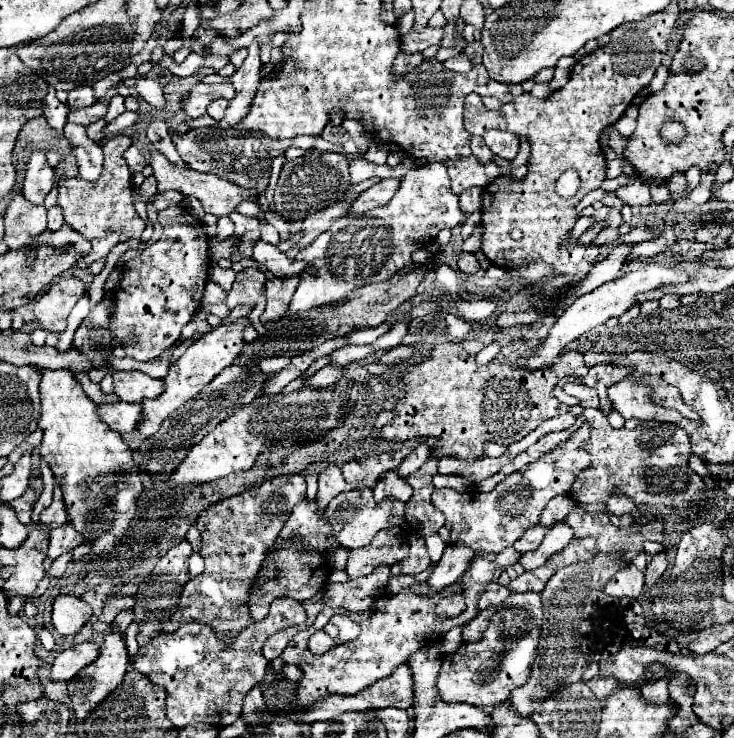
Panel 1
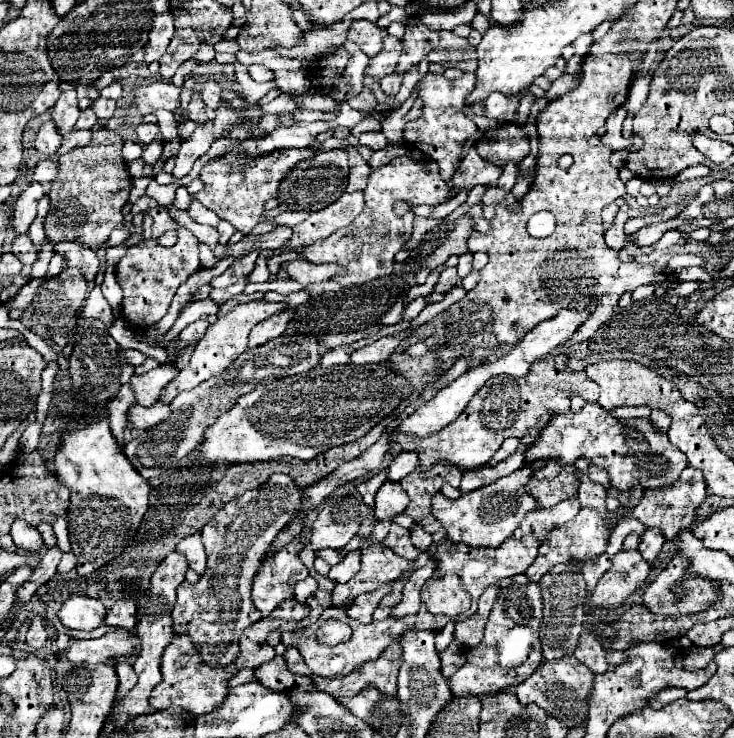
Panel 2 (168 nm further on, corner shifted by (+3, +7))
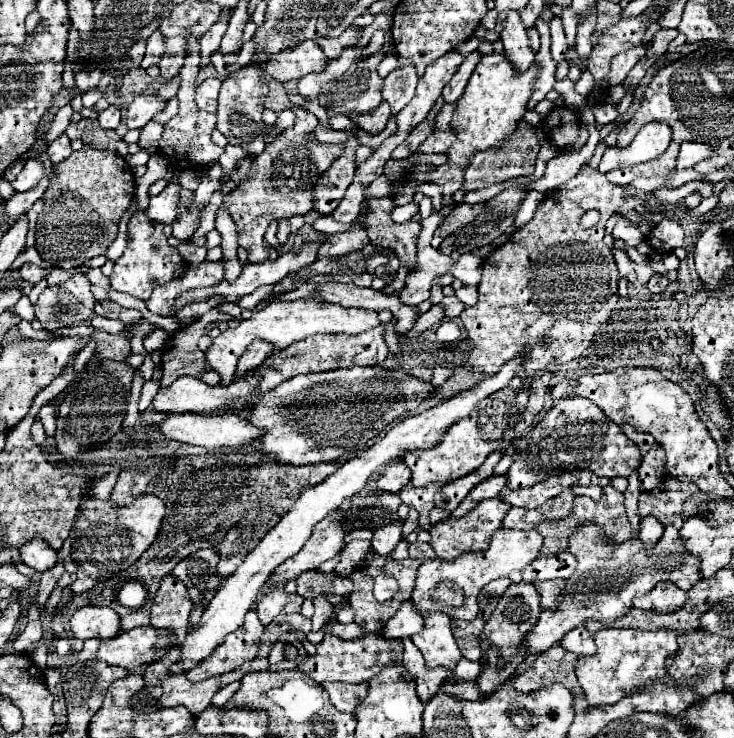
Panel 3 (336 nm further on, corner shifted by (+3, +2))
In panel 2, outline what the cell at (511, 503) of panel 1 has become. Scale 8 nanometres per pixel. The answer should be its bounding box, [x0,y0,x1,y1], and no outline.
[431,461,543,547]

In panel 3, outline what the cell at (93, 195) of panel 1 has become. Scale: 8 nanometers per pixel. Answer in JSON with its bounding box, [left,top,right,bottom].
[37,146,135,264]

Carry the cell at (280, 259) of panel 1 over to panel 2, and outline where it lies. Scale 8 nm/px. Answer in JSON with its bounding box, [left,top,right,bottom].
[283,261,343,285]

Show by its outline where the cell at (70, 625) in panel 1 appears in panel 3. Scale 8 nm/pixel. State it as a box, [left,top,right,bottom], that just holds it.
[71,608,119,640]

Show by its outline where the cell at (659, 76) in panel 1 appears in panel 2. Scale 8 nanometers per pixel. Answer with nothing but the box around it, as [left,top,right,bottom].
[623,75,651,115]

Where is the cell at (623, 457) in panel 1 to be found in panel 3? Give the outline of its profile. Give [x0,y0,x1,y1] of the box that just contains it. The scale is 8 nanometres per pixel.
[507,398,641,490]

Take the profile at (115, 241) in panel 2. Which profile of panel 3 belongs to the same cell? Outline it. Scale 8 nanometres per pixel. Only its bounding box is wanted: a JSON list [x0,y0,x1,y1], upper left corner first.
[12,295,35,322]

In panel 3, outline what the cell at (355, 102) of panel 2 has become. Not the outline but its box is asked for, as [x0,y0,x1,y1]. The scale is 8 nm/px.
[347,102,391,134]

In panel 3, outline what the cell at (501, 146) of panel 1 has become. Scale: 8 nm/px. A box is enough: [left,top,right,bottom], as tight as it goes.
[463,122,539,190]

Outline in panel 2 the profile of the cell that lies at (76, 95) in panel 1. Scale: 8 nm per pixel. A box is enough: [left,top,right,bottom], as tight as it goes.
[51,89,81,137]

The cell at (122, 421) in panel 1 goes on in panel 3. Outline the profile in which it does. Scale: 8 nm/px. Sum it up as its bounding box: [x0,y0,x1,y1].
[157,414,263,448]

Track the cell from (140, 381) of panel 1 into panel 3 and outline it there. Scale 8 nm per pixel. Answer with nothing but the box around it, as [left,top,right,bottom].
[153,376,259,414]

